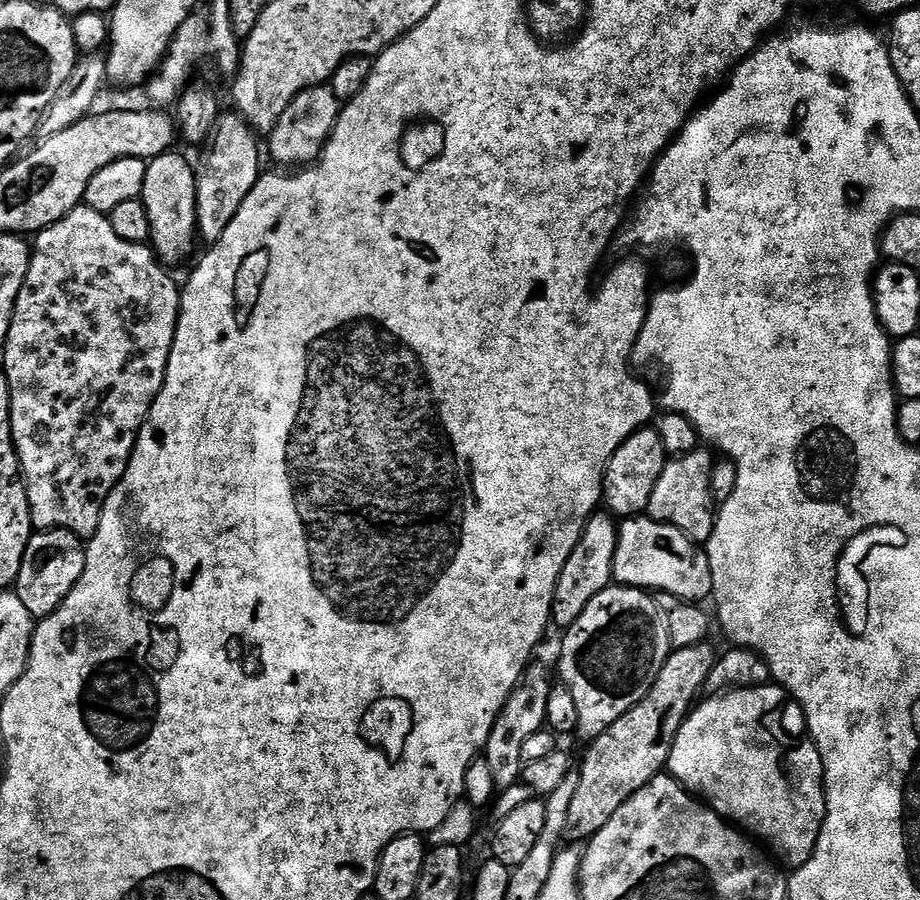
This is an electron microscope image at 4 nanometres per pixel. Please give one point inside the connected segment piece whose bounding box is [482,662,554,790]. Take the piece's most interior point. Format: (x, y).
(524, 715)

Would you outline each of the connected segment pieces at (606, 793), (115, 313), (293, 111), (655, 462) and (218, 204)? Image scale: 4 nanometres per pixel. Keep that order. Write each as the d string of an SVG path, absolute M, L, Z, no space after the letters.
M705 642L669 652L646 698L587 745L584 765L578 769L578 791L574 794L574 802L570 802L568 815L567 831L570 836L572 832L574 839L581 842L591 840L602 826L606 826L606 822L610 822L610 818L614 818L614 810L618 810L622 802L667 769L668 755L672 753L678 730L684 725L697 701L696 694L707 685L710 670L714 670L716 665L718 652L710 645Z
M87 206L75 208L58 222L35 233L34 243L30 248L28 273L16 299L8 341L2 346L2 352L4 352L2 371L6 374L10 386L12 437L20 459L24 486L28 490L33 529L65 528L81 538L90 538L98 530L98 522L106 498L112 493L114 486L122 478L122 474L126 474L136 439L140 437L142 426L148 421L152 403L164 389L168 359L170 350L174 346L176 323L180 317L181 293L178 284L176 288L171 274L167 271L171 272L161 263L148 244L135 244L126 242L126 238L118 238L118 234L114 234L114 226L110 226L107 215Z
M330 86L308 88L302 94L298 94L298 98L294 98L294 102L286 106L282 118L278 118L276 128L267 137L267 155L269 152L280 166L308 166L319 160L324 144L328 141L328 135L338 122L341 107L342 102Z
M655 427L640 428L610 458L608 469L604 472L604 499L607 511L616 518L643 516L650 506L650 494L658 486L658 478L666 463L666 453L662 438L658 438Z
M225 111L216 119L216 125L212 135L208 138L208 143L200 156L200 168L195 169L196 173L196 231L201 241L205 240L205 245L211 246L222 238L226 226L238 214L238 206L246 202L246 194L254 190L254 186L260 181L262 167L260 168L260 152L262 156L262 144L258 141L257 133L243 120L235 111Z

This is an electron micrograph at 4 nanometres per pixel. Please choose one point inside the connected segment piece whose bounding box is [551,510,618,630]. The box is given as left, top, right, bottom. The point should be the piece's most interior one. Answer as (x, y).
(589, 570)

